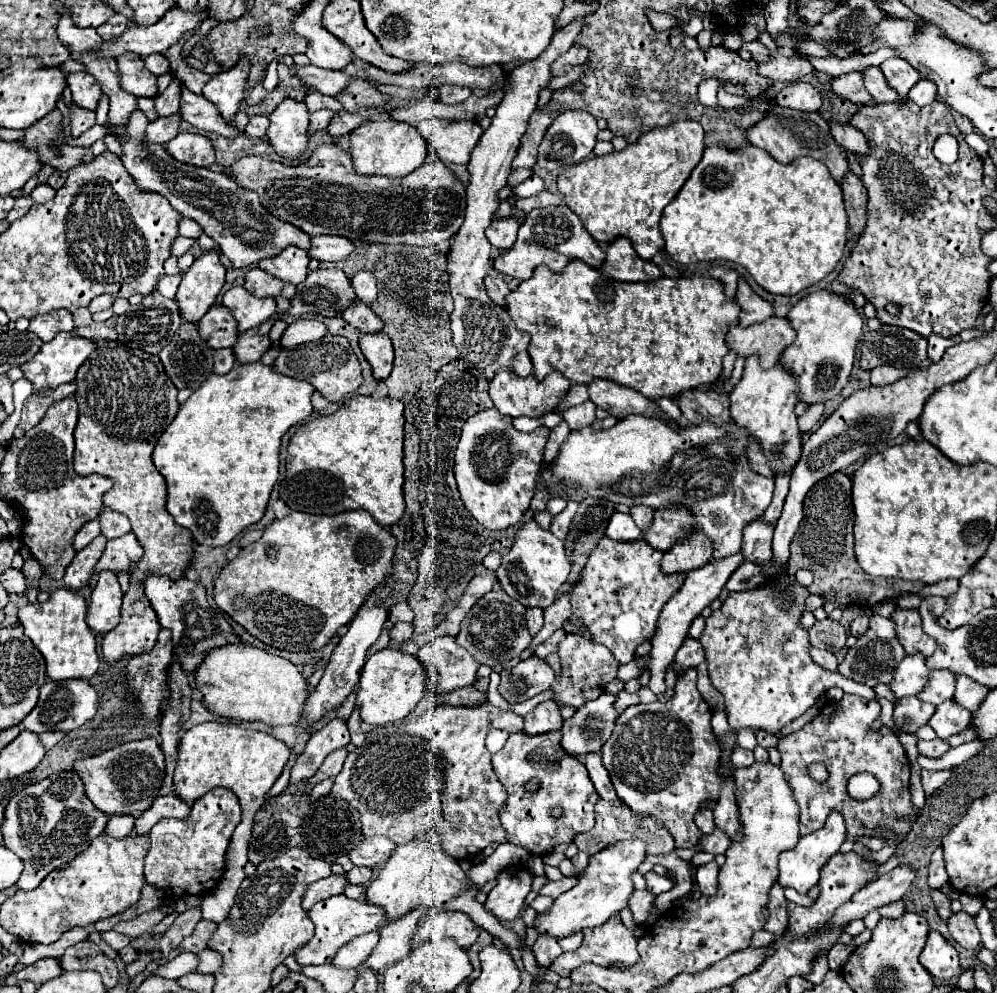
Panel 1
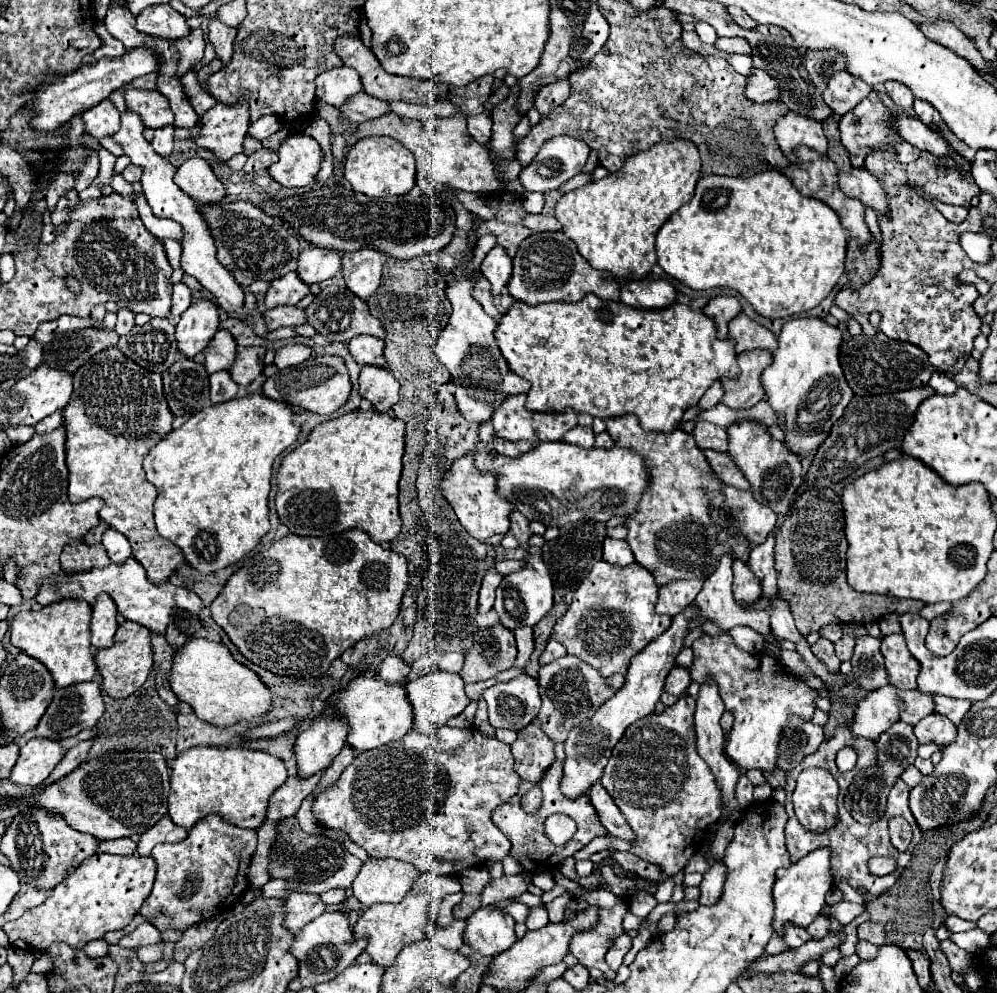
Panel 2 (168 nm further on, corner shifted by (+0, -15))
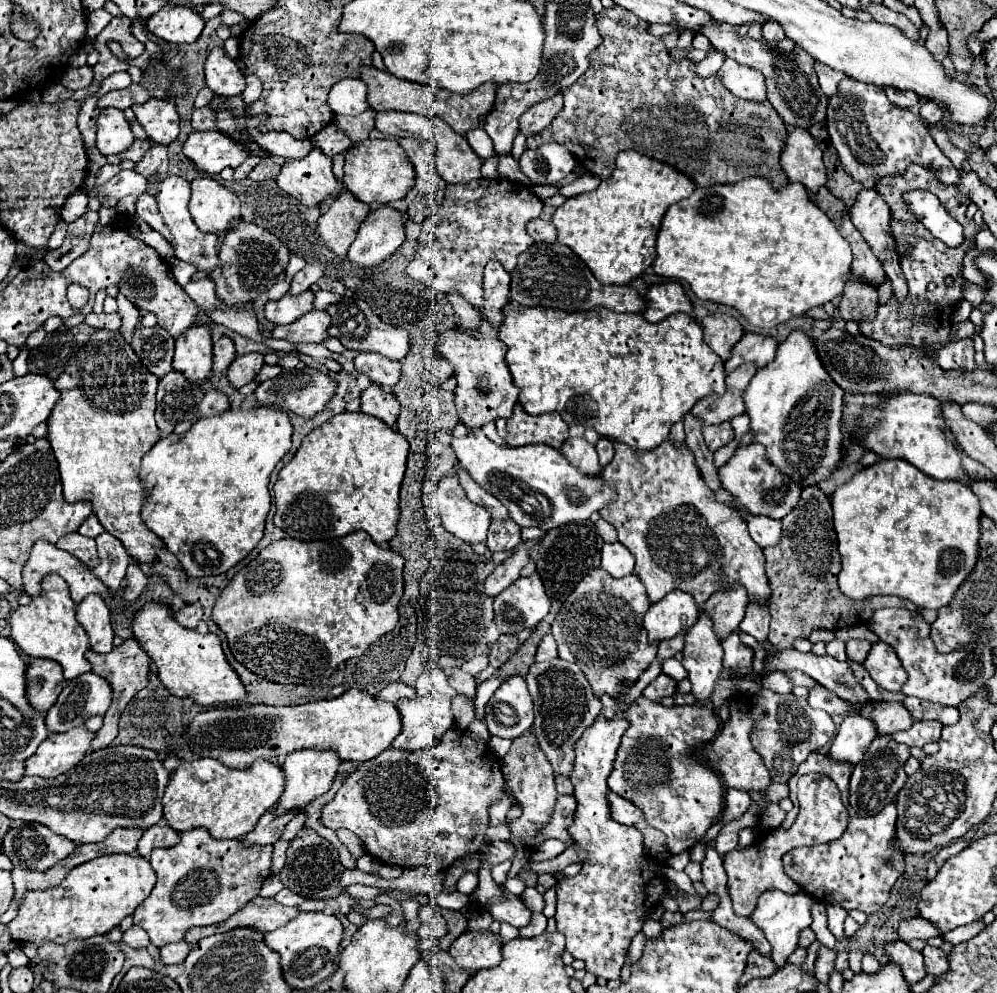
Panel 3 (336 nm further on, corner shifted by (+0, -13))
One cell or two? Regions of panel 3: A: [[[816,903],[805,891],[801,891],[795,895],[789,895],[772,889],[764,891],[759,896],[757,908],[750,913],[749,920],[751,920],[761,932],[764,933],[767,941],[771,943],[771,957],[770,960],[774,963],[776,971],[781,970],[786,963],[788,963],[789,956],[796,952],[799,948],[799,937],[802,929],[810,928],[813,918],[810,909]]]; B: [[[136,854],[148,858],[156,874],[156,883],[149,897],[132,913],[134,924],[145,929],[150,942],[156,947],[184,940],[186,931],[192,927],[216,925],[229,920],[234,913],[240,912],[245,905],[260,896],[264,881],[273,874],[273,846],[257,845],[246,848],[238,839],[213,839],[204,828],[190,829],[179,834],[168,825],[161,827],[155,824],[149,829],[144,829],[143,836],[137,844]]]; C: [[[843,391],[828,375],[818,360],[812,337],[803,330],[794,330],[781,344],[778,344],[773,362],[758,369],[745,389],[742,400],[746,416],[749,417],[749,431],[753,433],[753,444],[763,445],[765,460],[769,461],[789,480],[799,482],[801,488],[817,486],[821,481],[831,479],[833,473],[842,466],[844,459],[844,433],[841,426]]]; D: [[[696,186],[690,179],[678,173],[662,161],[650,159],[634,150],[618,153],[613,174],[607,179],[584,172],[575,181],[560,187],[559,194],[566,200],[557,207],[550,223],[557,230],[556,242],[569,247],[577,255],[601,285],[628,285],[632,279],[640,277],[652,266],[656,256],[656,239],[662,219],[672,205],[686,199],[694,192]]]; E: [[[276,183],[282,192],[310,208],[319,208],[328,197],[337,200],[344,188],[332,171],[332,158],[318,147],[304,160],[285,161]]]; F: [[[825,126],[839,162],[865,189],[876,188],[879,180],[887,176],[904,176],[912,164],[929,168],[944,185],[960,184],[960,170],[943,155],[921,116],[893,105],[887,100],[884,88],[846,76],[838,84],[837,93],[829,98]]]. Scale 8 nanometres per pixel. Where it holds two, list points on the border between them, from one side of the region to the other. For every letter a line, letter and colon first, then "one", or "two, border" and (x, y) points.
A: one
B: two, border (180, 834), (179, 840), (173, 846), (167, 848), (157, 847), (149, 857)
C: one
D: two, border (601, 179), (593, 189), (566, 198)
E: one
F: one

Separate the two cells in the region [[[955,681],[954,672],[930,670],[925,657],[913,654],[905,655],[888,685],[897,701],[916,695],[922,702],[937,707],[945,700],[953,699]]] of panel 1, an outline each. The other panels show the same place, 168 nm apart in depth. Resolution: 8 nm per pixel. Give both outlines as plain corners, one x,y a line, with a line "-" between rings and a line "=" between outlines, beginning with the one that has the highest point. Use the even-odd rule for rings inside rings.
920,654
905,655
888,684
895,700
919,694
928,684
929,671
925,657
=
930,670
928,684
925,684
923,690
916,694
922,702
934,704
937,707
945,700
953,699
956,674
948,670

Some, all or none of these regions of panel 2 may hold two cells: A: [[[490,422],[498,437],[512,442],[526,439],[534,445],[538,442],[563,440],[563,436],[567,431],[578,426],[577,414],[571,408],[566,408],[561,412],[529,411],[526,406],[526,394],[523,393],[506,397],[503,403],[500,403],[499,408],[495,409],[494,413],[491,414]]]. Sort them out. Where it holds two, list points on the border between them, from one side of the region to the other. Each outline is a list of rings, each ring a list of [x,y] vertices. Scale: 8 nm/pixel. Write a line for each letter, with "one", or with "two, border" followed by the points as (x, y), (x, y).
A: one

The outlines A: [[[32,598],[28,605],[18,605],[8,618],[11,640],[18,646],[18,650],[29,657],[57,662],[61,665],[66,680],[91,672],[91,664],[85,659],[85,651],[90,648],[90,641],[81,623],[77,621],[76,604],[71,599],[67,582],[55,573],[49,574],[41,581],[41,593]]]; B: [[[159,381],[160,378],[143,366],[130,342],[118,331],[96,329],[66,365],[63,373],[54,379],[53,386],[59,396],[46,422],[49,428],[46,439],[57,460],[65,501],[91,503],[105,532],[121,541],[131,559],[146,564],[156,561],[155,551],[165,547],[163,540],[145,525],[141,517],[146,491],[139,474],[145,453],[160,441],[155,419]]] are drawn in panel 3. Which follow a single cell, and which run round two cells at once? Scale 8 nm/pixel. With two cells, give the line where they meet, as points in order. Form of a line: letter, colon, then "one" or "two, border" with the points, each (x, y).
A: one
B: one

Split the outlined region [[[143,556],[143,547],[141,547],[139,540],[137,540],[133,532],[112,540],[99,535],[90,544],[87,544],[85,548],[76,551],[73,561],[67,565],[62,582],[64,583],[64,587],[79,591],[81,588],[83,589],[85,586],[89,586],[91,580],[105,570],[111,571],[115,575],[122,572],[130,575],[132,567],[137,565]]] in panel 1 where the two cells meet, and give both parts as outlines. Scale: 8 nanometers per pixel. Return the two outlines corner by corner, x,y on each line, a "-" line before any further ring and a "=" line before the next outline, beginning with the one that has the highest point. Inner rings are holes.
133,532
108,540
105,550
95,566
95,576
105,570
111,571
115,575
122,572
130,575
132,567
137,565
143,556
143,547
=
99,535
85,548
76,551
73,561
67,565
62,582
64,587
79,591
85,586
89,586
95,578
95,566
105,550
108,538

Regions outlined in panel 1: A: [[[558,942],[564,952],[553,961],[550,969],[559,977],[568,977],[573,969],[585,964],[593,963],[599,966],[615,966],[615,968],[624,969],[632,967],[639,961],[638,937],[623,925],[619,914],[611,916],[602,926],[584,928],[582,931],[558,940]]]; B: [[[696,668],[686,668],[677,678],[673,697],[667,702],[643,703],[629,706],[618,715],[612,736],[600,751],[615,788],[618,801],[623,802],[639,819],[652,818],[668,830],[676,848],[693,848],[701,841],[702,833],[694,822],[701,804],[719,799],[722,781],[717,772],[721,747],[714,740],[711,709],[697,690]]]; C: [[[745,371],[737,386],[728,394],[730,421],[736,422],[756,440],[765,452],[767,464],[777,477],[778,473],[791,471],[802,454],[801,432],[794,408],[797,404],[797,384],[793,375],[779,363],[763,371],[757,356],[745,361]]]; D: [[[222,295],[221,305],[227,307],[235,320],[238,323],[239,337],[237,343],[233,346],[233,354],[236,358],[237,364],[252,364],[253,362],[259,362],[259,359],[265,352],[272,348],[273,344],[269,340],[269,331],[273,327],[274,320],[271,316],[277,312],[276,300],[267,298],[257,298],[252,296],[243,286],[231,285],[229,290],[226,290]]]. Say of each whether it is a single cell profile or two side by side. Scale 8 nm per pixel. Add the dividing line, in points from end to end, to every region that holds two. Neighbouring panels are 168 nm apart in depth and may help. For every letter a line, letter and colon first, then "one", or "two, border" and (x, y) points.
A: two, border (582, 931), (583, 937), (577, 947), (573, 950), (564, 951)
B: one
C: one
D: two, border (270, 319), (259, 323), (255, 327), (239, 332)

